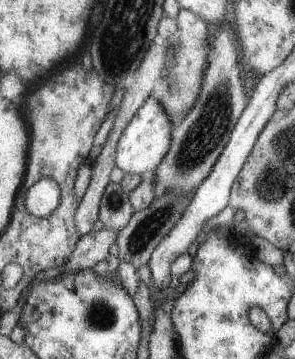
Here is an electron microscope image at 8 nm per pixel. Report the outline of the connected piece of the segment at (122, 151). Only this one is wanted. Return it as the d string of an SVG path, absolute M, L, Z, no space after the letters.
M152 95L135 112L134 118L127 124L122 138L117 144L115 163L124 173L134 173L141 176L154 174L166 153L170 150L173 123L165 111L161 100Z

